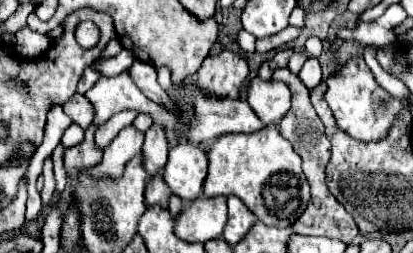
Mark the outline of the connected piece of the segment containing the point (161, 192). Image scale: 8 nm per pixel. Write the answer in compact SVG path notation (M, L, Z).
M156 173L150 177L148 185L146 185L146 203L148 205L160 205L160 207L168 207L168 199L170 199L170 187L164 183L162 175Z

